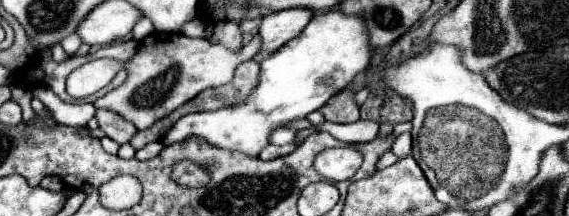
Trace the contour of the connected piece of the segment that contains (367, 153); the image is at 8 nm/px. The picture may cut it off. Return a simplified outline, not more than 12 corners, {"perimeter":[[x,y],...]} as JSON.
{"perimeter":[[394,136],[386,140],[376,138],[370,144],[354,146],[364,158],[360,170],[368,176],[376,172],[374,166],[390,144]]}

